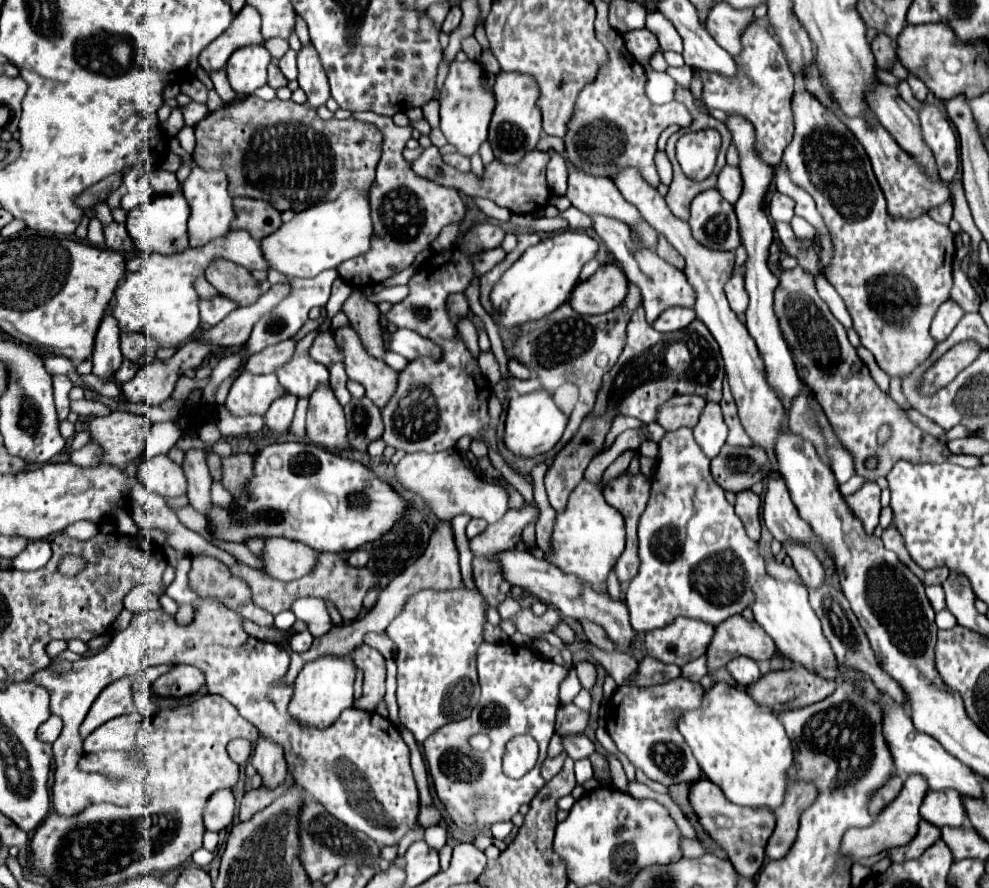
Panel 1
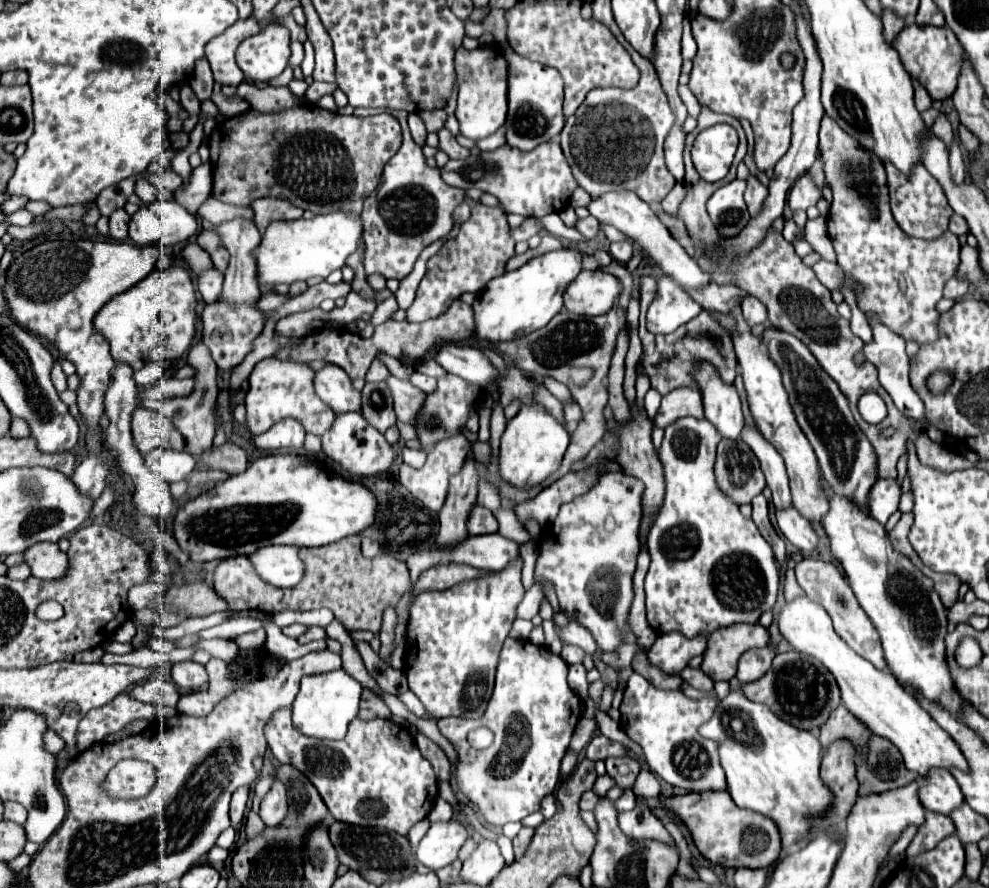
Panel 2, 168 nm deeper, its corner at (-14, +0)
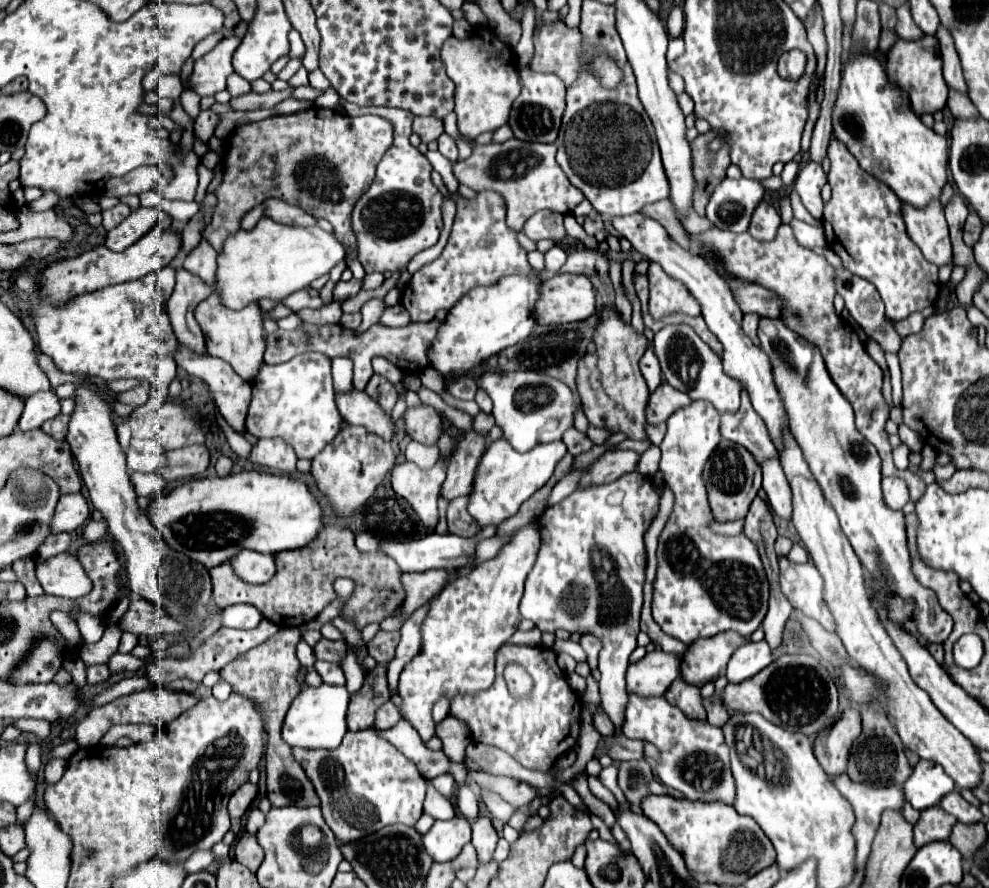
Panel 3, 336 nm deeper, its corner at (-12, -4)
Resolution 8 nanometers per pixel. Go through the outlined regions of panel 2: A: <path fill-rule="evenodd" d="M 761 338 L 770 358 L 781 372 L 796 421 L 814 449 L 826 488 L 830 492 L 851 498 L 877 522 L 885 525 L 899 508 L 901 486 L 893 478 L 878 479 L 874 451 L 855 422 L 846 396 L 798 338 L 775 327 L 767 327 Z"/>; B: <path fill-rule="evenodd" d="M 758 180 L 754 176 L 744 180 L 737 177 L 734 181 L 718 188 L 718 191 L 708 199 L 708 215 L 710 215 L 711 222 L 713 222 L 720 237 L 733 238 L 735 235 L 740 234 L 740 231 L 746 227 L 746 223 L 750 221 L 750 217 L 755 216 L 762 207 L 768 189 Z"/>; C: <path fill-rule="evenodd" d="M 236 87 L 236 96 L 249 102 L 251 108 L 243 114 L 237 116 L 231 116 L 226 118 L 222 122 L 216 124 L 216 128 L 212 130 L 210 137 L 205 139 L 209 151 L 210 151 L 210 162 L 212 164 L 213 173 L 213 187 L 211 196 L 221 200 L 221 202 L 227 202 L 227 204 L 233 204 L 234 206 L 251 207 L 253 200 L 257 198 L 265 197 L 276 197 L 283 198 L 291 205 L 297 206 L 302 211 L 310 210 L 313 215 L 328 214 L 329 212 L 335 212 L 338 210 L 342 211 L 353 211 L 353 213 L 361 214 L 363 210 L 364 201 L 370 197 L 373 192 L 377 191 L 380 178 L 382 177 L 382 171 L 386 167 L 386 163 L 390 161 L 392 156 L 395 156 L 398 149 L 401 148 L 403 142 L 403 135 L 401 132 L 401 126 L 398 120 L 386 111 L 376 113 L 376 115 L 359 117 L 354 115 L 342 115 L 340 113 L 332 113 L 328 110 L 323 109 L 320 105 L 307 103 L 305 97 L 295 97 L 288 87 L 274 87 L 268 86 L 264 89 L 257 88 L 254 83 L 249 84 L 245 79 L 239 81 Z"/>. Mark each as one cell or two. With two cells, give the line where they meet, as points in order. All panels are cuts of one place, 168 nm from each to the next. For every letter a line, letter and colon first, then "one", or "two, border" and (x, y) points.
A: two, border (877, 478), (869, 488), (866, 509)
B: two, border (746, 179), (742, 197), (746, 209), (751, 215)
C: two, border (306, 103), (302, 102), (274, 111), (262, 112), (253, 107), (251, 108)

